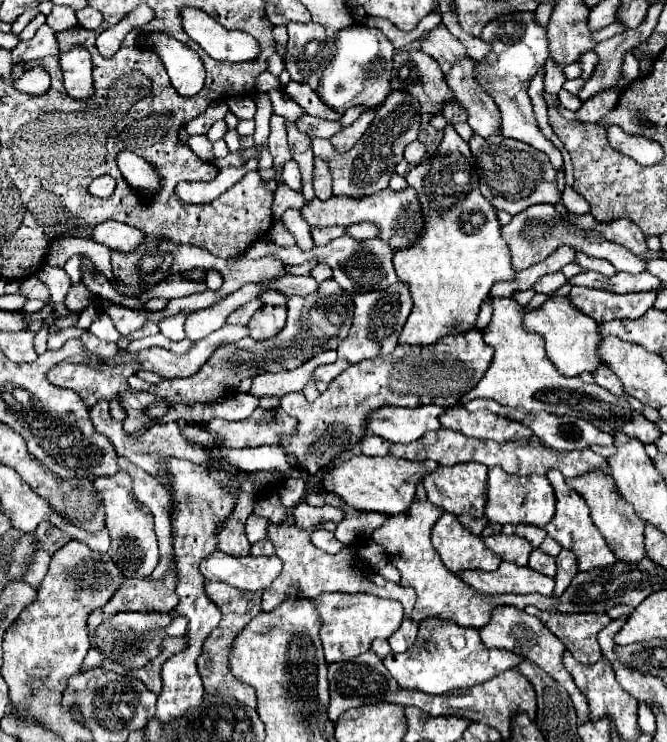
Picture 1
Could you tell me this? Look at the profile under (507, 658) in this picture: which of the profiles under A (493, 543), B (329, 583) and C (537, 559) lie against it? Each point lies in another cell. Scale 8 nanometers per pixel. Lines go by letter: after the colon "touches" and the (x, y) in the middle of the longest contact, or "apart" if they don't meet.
A: apart
B: touches (410, 645)
C: apart

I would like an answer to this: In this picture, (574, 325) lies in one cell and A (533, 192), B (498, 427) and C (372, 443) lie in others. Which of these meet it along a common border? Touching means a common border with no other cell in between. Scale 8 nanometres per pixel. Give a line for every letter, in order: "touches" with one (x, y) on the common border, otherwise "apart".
A: apart
B: apart
C: apart

